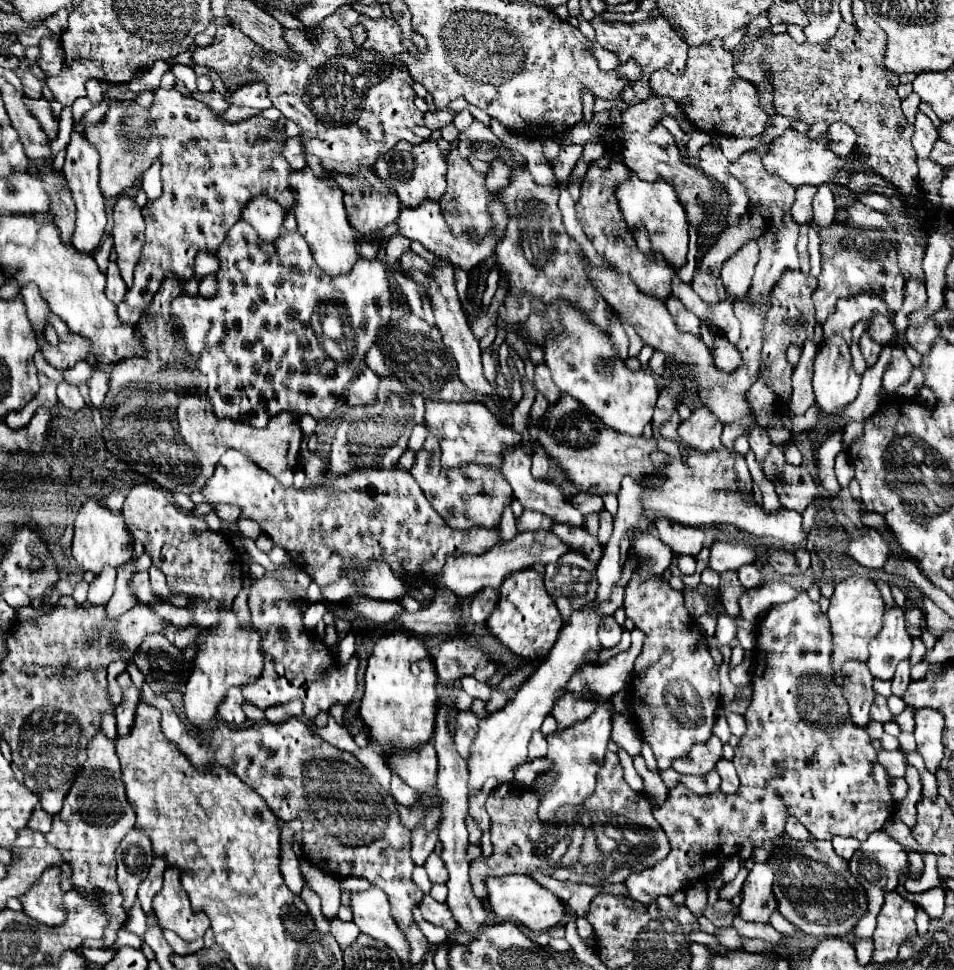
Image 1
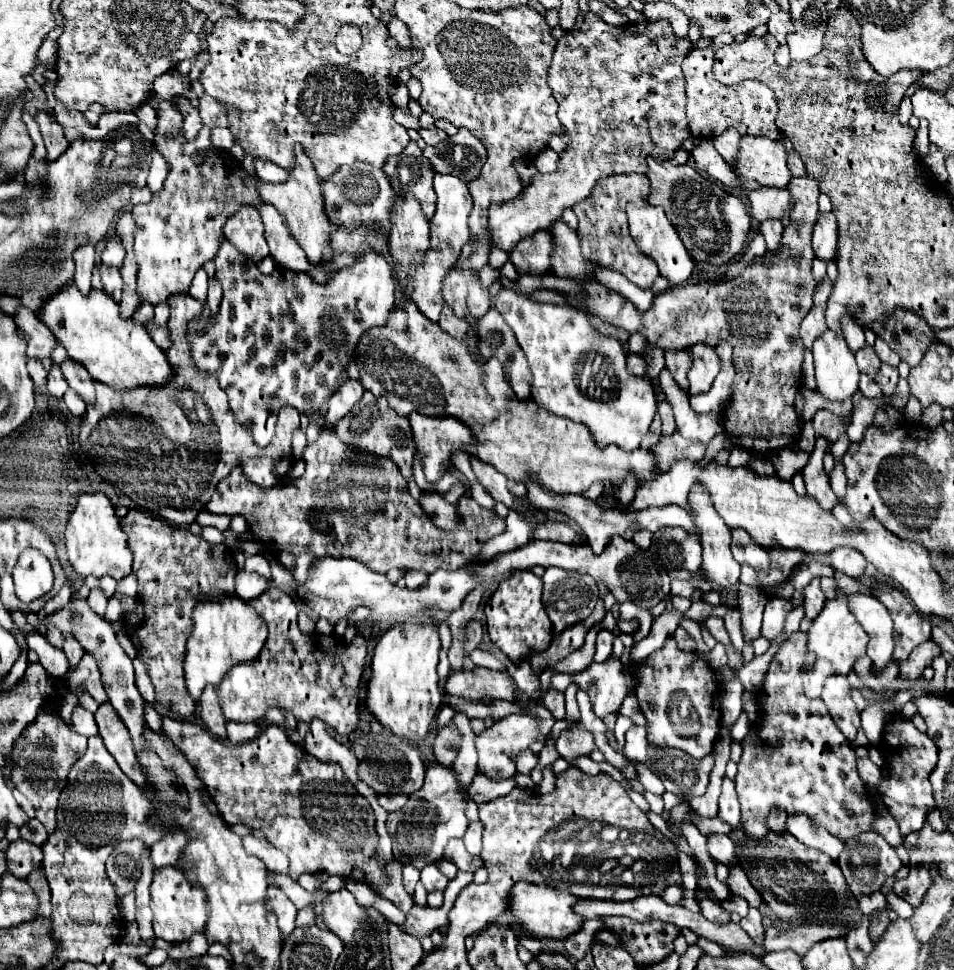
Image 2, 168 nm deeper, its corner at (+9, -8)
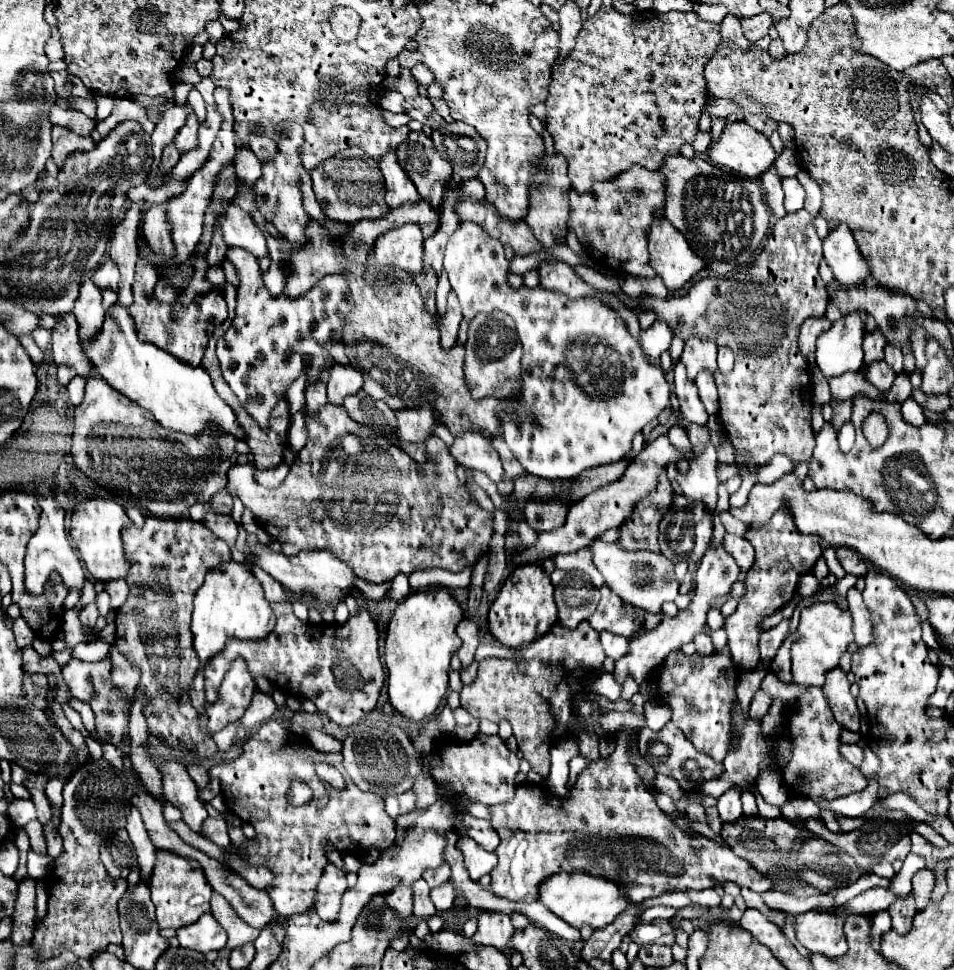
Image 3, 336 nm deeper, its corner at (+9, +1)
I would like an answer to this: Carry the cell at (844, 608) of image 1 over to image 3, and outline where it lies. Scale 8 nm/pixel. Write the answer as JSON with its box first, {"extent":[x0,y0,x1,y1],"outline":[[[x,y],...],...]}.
{"extent":[791,603,853,687],"outline":[[[813,603],[801,611],[799,619],[799,637],[791,645],[791,673],[793,682],[803,686],[823,687],[825,683],[825,674],[839,665],[841,655],[847,651],[849,643],[853,641],[853,617],[849,609],[841,609],[837,603]]]}

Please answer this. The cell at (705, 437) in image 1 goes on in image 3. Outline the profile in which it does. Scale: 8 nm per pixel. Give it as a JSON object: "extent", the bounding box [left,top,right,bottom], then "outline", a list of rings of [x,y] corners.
{"extent":[515,435,683,563],"outline":[[[659,435],[655,437],[653,441],[647,441],[643,451],[633,457],[633,461],[629,463],[629,467],[625,469],[625,473],[605,485],[605,487],[599,487],[595,489],[593,493],[589,493],[587,497],[575,501],[571,507],[569,507],[569,513],[567,513],[567,523],[555,531],[545,531],[545,533],[539,533],[539,539],[535,543],[535,547],[521,547],[521,553],[515,557],[517,563],[533,563],[537,559],[543,559],[543,557],[551,557],[555,553],[573,553],[573,551],[579,551],[583,547],[587,547],[593,539],[597,539],[603,531],[611,529],[611,527],[619,527],[623,525],[625,519],[631,517],[633,513],[633,507],[637,501],[641,501],[645,495],[649,495],[655,487],[657,487],[657,481],[659,481],[659,475],[667,469],[667,465],[671,461],[675,461],[675,457],[683,455],[683,451],[679,451],[667,435]]]}

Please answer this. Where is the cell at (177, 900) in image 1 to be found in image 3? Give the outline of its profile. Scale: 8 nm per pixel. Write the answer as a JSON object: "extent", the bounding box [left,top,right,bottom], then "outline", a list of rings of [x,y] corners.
{"extent":[149,851,211,929],"outline":[[[157,851],[157,861],[153,875],[149,879],[151,889],[151,901],[157,909],[157,923],[161,929],[165,927],[185,927],[189,923],[195,923],[203,913],[209,913],[209,899],[211,899],[211,885],[205,879],[205,873],[201,865],[193,859],[179,857],[169,851]]]}

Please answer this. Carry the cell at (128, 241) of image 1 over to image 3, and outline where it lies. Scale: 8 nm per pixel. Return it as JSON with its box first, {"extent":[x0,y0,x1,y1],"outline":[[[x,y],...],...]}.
{"extent":[127,253,227,365],"outline":[[[139,253],[137,259],[137,273],[135,273],[135,281],[133,281],[133,303],[127,307],[131,317],[135,319],[137,331],[141,335],[143,341],[149,341],[153,345],[157,345],[163,351],[169,351],[171,355],[175,355],[177,359],[183,359],[185,363],[191,365],[199,365],[207,339],[213,333],[213,329],[225,321],[227,317],[227,305],[223,295],[213,289],[207,295],[197,297],[189,307],[181,307],[181,309],[171,309],[171,307],[161,307],[155,297],[153,297],[153,287],[155,287],[157,279],[155,279],[155,269],[149,263],[149,259]]]}

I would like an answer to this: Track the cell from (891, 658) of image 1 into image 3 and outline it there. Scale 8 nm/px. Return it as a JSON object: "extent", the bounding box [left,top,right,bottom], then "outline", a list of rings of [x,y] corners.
{"extent":[847,589,873,647],"outline":[[[849,589],[847,593],[847,601],[849,601],[849,611],[853,613],[853,633],[855,633],[855,643],[859,647],[865,647],[869,643],[873,643],[873,619],[871,619],[871,611],[867,609],[861,591],[859,589]]]}

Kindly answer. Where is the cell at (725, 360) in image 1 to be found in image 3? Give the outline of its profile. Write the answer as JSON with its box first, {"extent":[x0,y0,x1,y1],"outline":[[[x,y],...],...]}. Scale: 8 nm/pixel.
{"extent":[681,337,717,381],"outline":[[[691,337],[685,341],[685,349],[681,355],[681,361],[687,367],[687,377],[693,381],[697,377],[699,371],[709,371],[715,373],[717,371],[717,347],[713,341],[709,339],[699,339],[699,337]]]}

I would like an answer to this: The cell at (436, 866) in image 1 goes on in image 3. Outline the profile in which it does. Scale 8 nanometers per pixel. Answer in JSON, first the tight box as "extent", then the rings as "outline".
{"extent":[423,863,451,887],"outline":[[[445,863],[443,867],[437,867],[435,871],[427,871],[427,875],[423,875],[423,879],[429,883],[429,887],[441,887],[443,883],[447,883],[451,879],[451,867]]]}

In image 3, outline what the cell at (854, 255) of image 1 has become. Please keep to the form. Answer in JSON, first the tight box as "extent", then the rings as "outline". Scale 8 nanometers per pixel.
{"extent":[799,317,831,365],"outline":[[[811,317],[801,325],[799,333],[799,349],[809,365],[815,363],[815,339],[831,327],[831,321],[827,317]]]}

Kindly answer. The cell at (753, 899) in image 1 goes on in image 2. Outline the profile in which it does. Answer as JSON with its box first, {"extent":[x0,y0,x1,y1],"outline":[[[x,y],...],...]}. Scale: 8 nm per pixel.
{"extent":[739,908,763,944],"outline":[[[751,908],[749,914],[739,924],[757,944],[763,944],[763,926],[761,926],[761,912],[759,910]]]}

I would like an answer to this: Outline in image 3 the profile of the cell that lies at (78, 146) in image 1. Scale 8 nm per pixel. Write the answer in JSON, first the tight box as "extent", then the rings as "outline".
{"extent":[73,279,105,339],"outline":[[[85,279],[81,283],[73,313],[79,323],[81,339],[91,339],[95,335],[95,331],[99,331],[99,327],[103,323],[103,315],[105,315],[105,309],[101,305],[101,291],[95,287],[95,283],[91,279]]]}

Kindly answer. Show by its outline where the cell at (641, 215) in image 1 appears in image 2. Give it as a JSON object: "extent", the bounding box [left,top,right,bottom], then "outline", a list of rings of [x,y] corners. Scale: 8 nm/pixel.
{"extent":[627,204,695,286],"outline":[[[627,204],[627,218],[629,218],[631,236],[633,236],[635,244],[637,244],[637,248],[657,264],[659,274],[663,278],[667,278],[673,286],[679,286],[687,278],[691,278],[695,262],[689,256],[689,252],[685,250],[683,242],[679,240],[673,224],[667,220],[661,206],[641,206],[641,208],[637,208],[635,204]]]}

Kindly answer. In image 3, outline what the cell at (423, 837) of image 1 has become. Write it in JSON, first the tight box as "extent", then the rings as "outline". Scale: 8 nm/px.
{"extent":[387,883,413,915],"outline":[[[399,883],[387,895],[387,905],[395,907],[395,911],[403,911],[403,915],[411,915],[411,911],[413,911],[413,887]]]}

